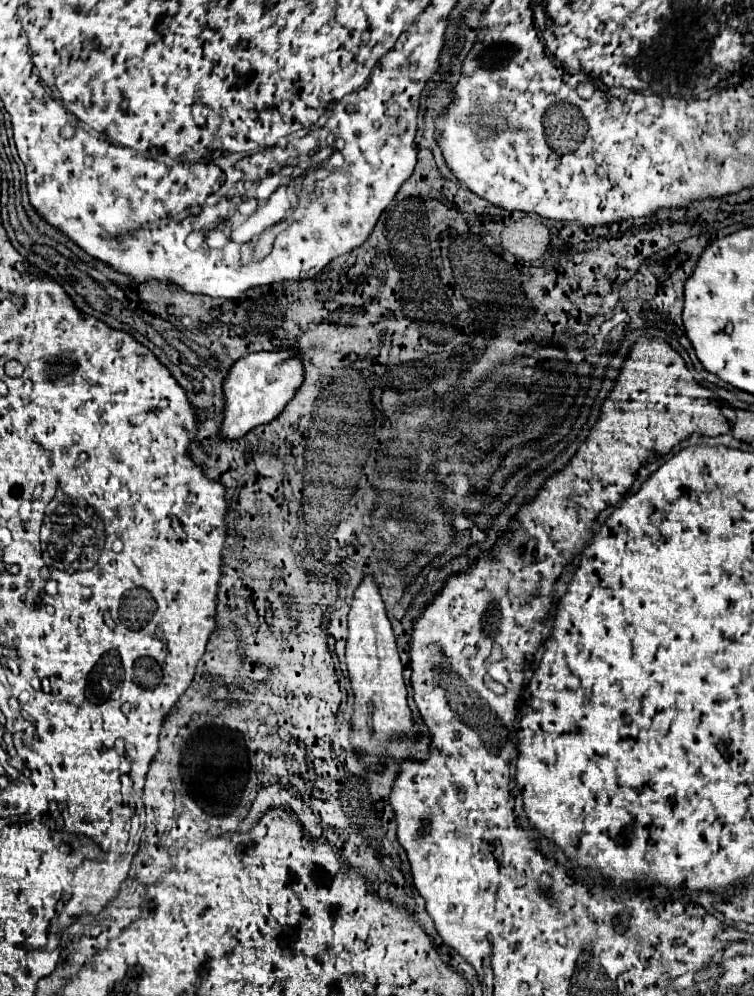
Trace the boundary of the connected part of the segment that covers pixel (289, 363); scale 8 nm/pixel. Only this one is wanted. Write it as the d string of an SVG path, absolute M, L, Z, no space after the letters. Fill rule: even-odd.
M278 350L278 352L254 352L240 358L228 378L224 380L224 420L222 434L226 438L240 438L246 430L252 430L260 424L268 424L288 406L298 388L302 386L302 356L298 350Z

